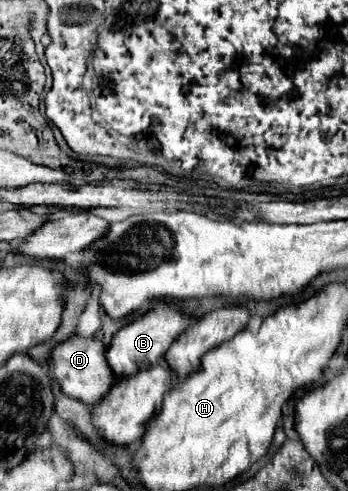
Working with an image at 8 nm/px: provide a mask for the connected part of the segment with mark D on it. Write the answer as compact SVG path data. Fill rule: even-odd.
M70 336L62 344L58 344L50 356L48 356L48 376L58 380L60 390L84 404L94 404L98 402L104 392L112 386L112 372L104 360L104 344L98 338L80 338L80 336Z

